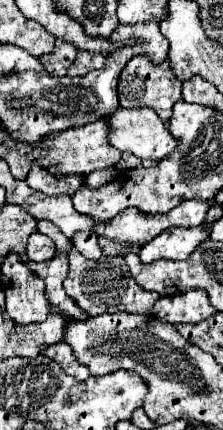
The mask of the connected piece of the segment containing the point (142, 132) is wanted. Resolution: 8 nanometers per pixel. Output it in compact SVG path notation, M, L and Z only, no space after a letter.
M148 107L144 109L118 109L112 117L110 117L110 145L114 145L120 151L128 151L138 159L154 159L160 161L164 157L168 157L170 153L174 153L176 149L176 139L170 135L168 125Z

